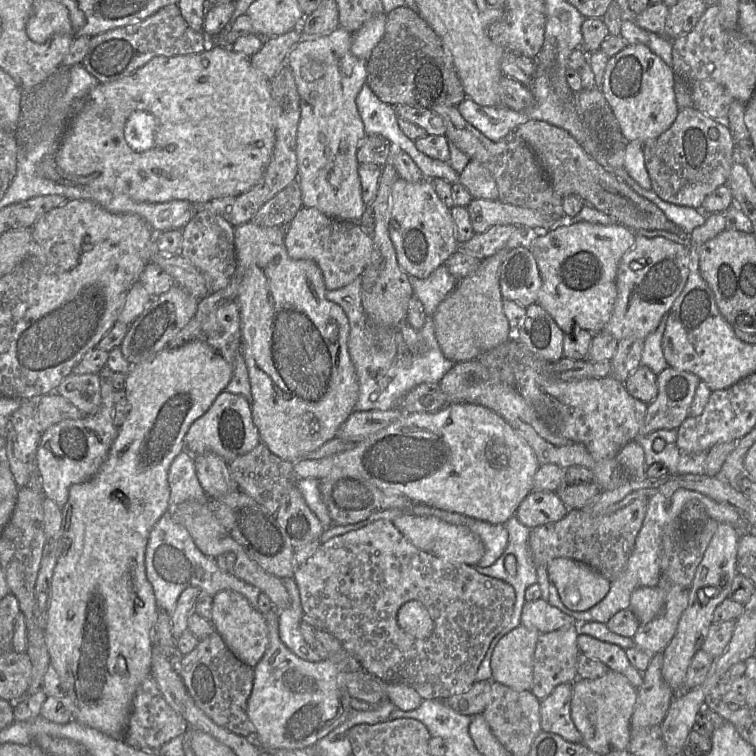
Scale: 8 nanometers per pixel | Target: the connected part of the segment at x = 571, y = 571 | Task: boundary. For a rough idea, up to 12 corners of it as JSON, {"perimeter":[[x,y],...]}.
{"perimeter":[[570,558],[546,569],[563,604],[582,612],[611,587],[600,573]]}

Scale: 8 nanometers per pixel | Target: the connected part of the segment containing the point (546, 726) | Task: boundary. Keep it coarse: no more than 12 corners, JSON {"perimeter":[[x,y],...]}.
{"perimeter":[[573,683],[540,702],[542,731],[572,743],[582,736],[571,717]]}

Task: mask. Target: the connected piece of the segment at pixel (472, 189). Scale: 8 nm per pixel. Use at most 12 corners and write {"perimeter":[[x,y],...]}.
{"perimeter":[[470,160],[459,174],[473,198],[496,200],[496,182]]}

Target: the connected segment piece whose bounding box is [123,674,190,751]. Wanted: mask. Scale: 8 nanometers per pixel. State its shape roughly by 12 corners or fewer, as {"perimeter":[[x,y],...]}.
{"perimeter":[[150,674],[132,703],[124,741],[158,751],[190,728]]}

